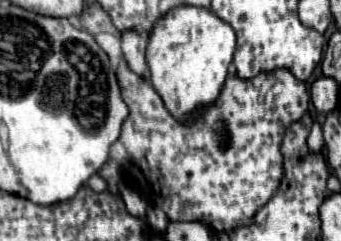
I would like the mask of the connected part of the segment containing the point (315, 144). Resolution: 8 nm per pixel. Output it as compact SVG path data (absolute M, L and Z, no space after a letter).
M314 123L312 125L312 131L310 131L310 137L308 137L308 147L310 151L322 151L324 147L324 137L322 137L322 125L320 123Z

